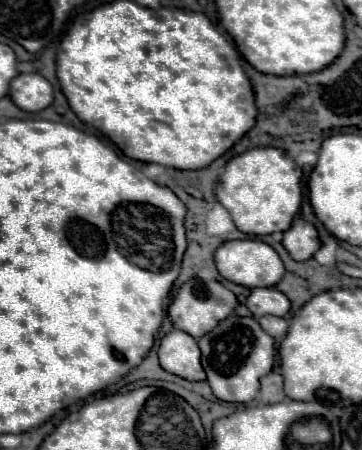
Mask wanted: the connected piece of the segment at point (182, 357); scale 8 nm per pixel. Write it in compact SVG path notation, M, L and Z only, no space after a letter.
M178 328L162 338L158 358L160 366L166 372L172 372L186 380L206 380L206 374L200 366L200 348L196 340Z

